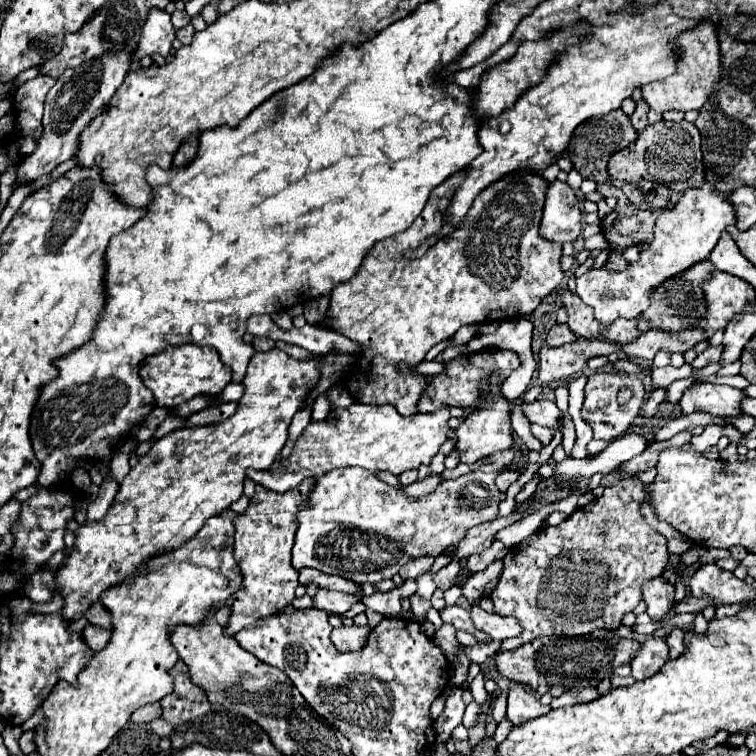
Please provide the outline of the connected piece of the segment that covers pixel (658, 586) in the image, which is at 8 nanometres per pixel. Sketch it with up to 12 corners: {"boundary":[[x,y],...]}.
{"boundary":[[645,584],[647,614],[663,620],[673,606],[673,584]]}

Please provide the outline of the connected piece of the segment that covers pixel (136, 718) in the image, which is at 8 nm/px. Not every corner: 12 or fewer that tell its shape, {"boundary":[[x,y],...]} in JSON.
{"boundary":[[153,702],[133,712],[131,720],[148,723],[161,717],[160,703]]}

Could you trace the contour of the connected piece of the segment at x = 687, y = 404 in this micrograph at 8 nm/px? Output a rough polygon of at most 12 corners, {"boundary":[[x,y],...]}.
{"boundary":[[693,382],[681,396],[683,414],[741,414],[743,390]]}

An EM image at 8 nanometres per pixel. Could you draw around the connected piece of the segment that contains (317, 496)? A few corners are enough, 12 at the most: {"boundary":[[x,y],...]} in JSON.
{"boundary":[[355,466],[317,478],[293,566],[355,584],[497,518],[497,474],[411,498]]}

